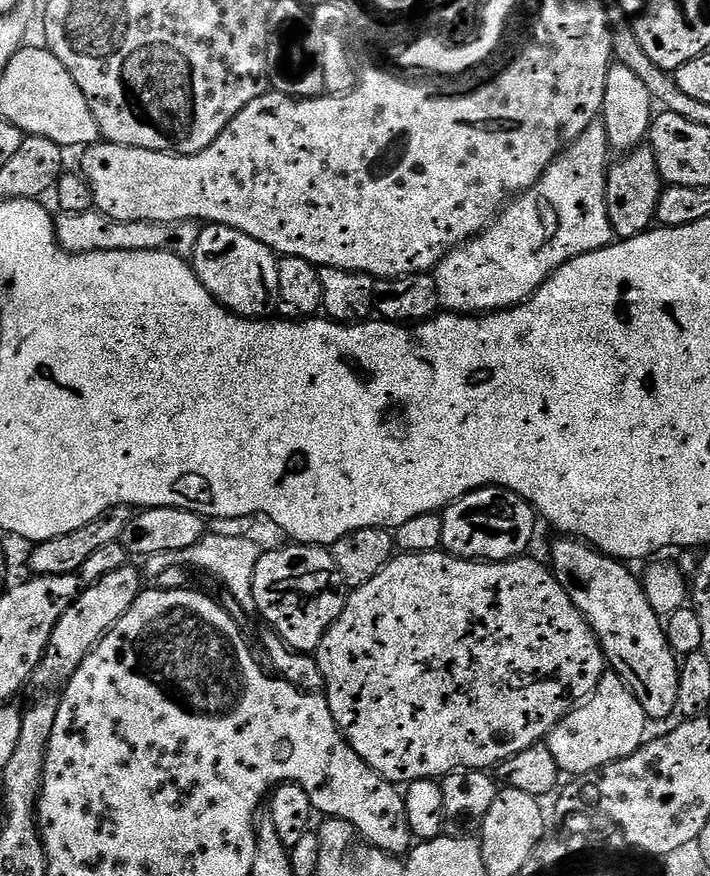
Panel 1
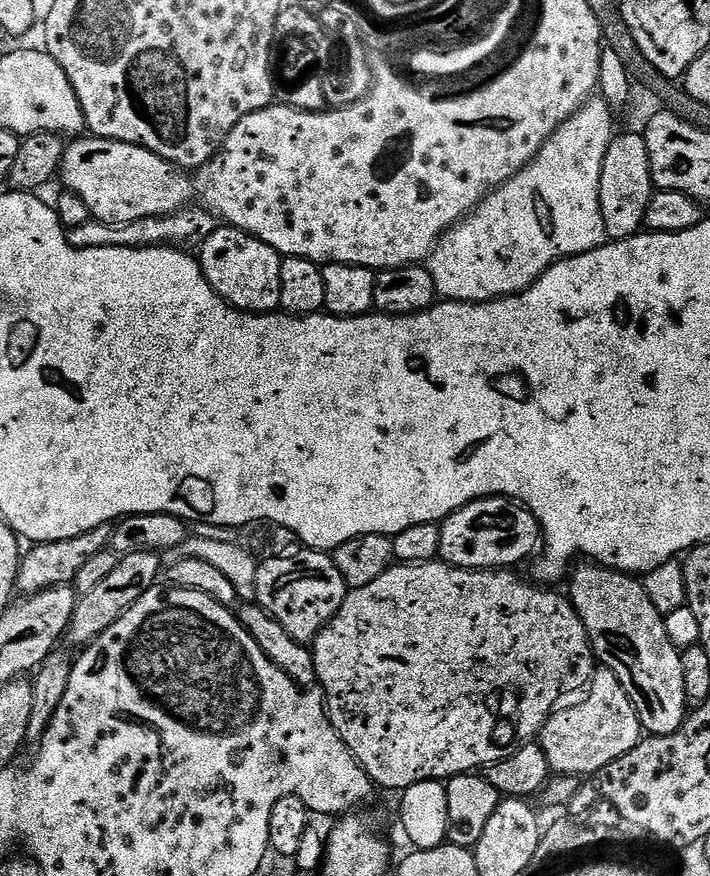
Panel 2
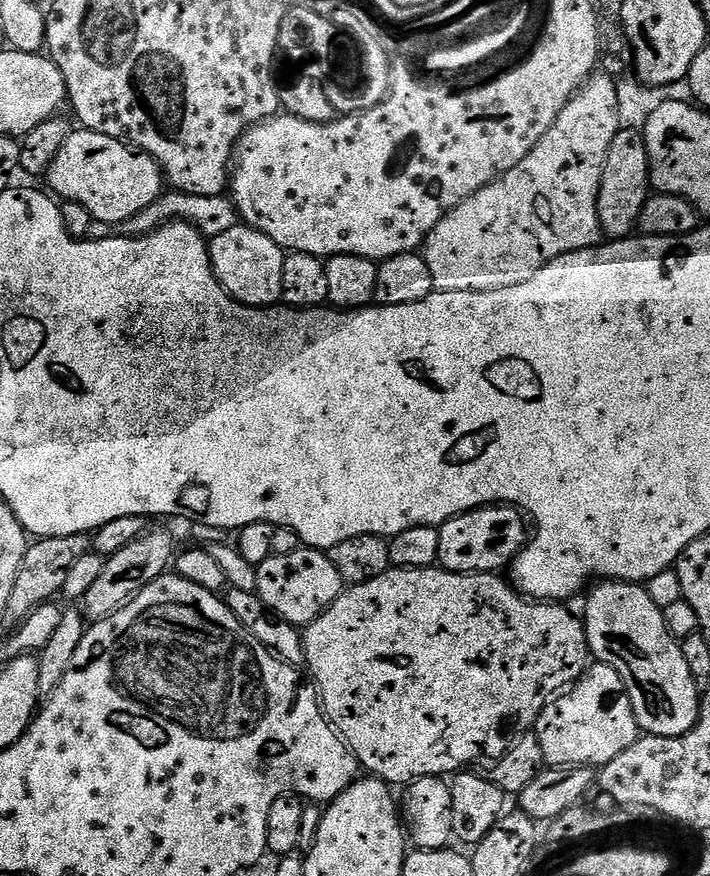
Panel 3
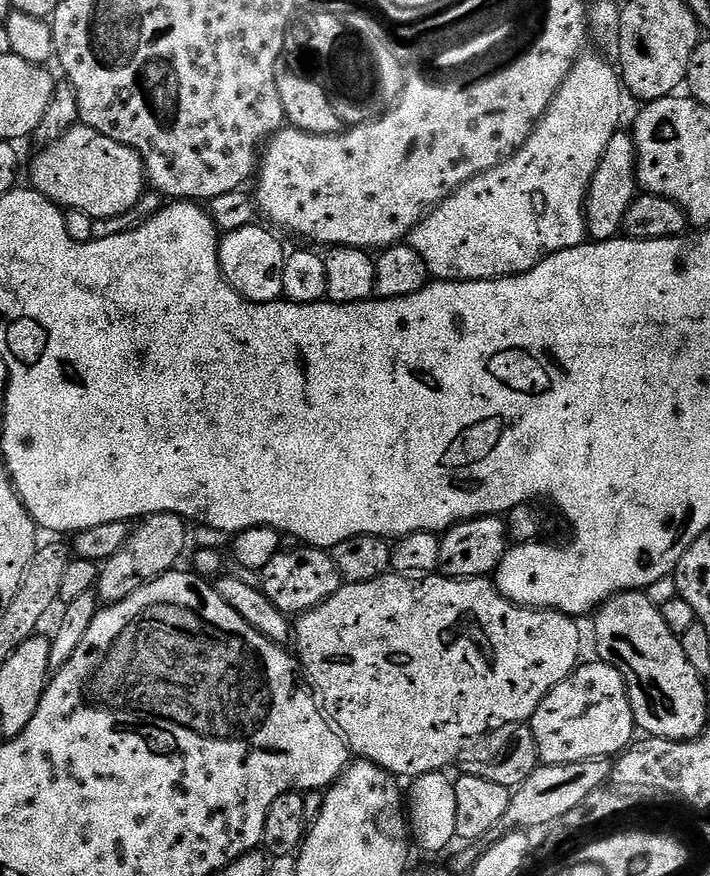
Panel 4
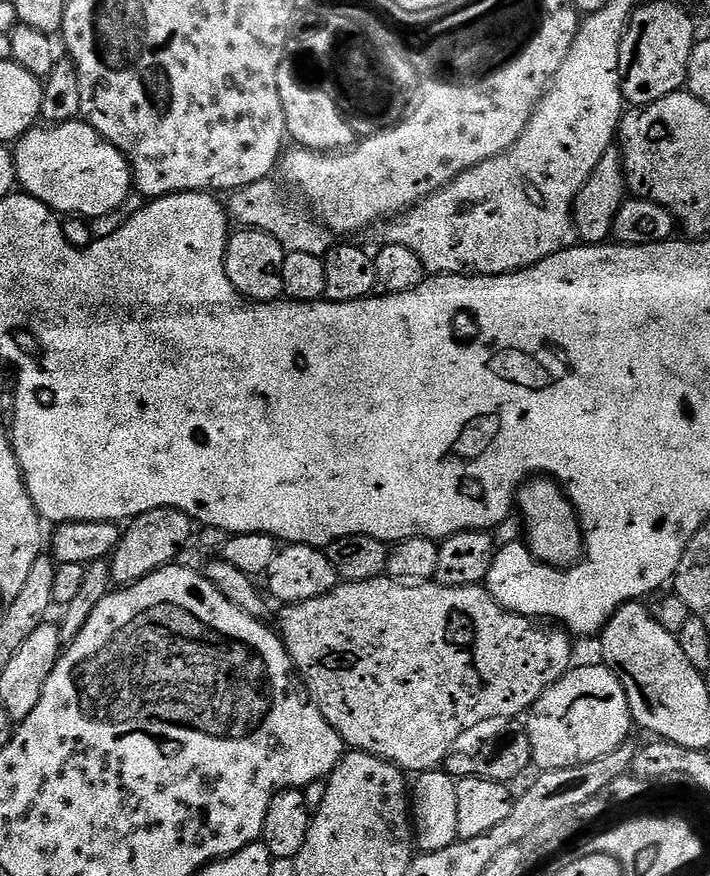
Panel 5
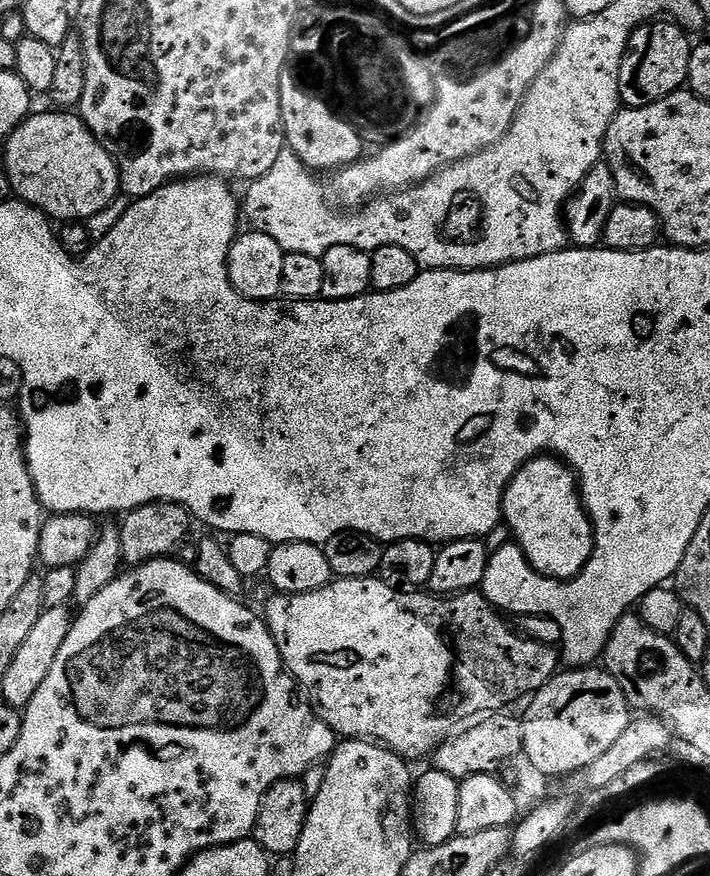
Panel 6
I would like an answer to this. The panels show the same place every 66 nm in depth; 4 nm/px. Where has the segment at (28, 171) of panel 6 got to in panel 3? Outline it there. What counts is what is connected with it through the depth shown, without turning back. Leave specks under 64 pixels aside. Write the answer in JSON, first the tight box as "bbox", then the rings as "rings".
{"bbox":[47,130,166,226],"rings":[[[87,130],[69,131],[66,142],[62,142],[62,150],[58,150],[58,156],[48,167],[47,180],[47,187],[61,201],[78,202],[90,210],[93,221],[113,226],[126,222],[126,218],[134,218],[138,210],[146,210],[166,188],[164,173],[150,154],[122,140]]]}

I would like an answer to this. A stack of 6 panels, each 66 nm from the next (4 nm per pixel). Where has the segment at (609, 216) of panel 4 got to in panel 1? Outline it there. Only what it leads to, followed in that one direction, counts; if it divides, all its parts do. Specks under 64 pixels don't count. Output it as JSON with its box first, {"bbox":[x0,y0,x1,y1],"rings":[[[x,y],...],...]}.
{"bbox":[606,147,666,240],"rings":[[[651,147],[633,148],[623,153],[620,161],[613,163],[608,169],[606,182],[606,210],[610,214],[610,226],[613,233],[621,240],[629,240],[641,236],[653,227],[658,200],[666,185],[658,170],[658,162],[654,158]]]}

